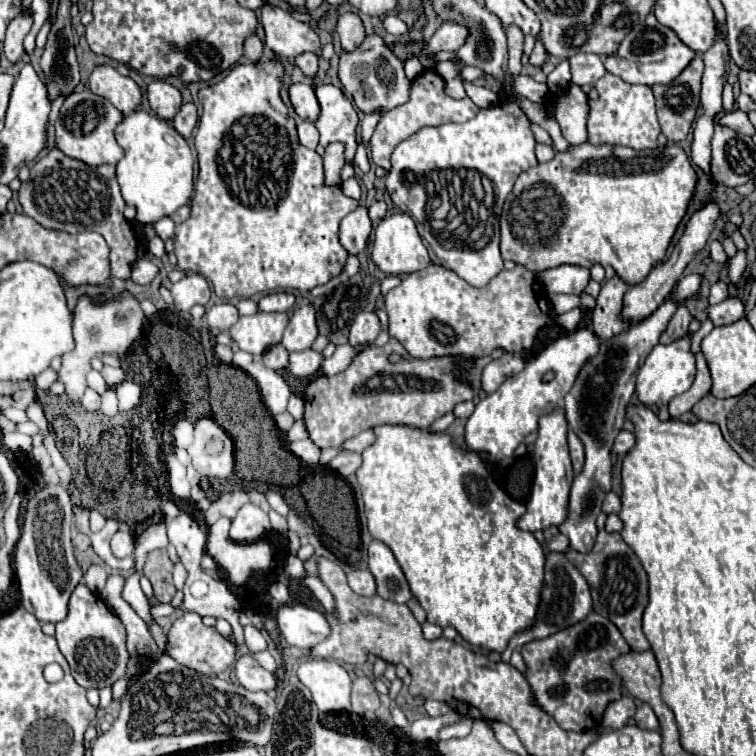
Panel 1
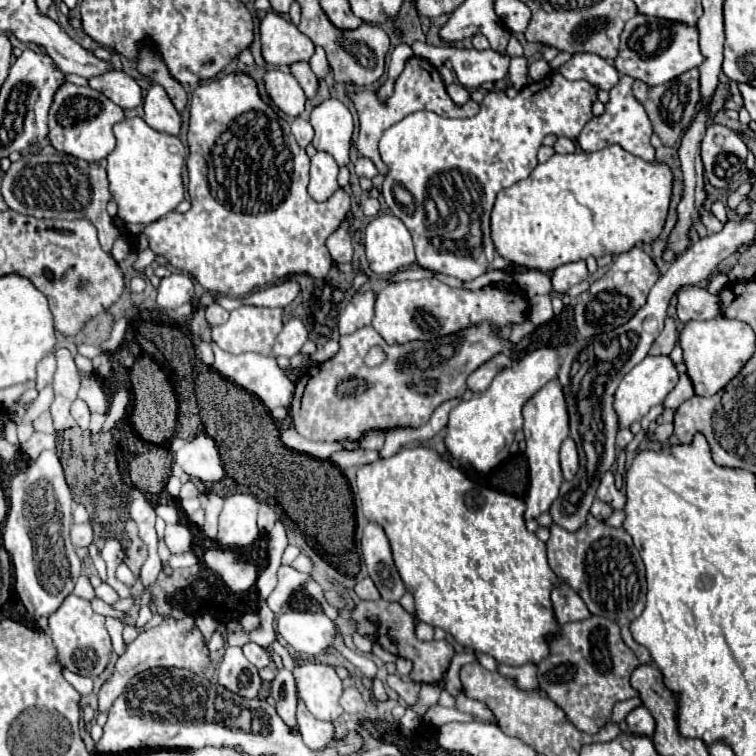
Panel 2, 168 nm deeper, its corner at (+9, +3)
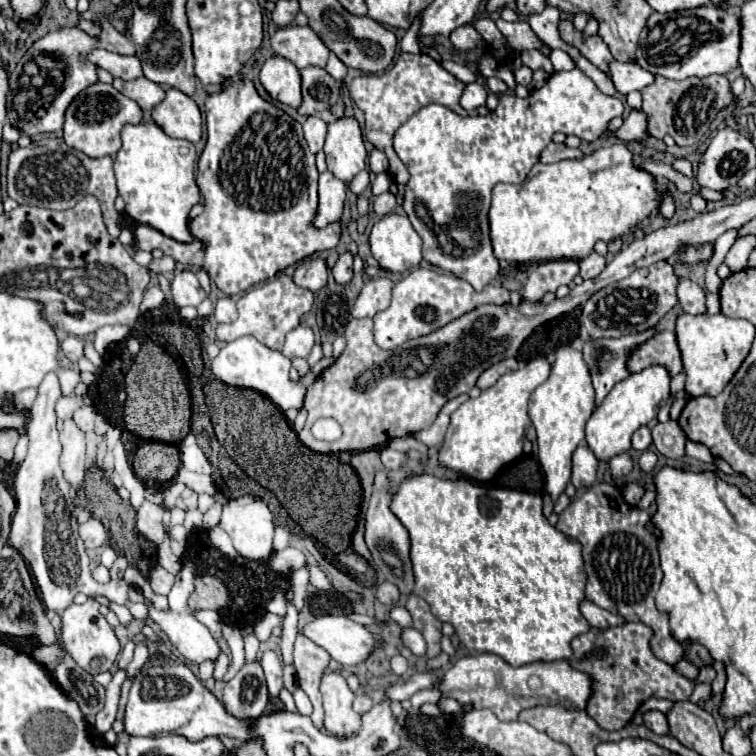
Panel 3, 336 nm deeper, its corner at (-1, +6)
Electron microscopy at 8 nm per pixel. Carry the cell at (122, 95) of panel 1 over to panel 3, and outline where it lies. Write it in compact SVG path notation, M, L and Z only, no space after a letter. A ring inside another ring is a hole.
M144 76L138 78L138 80L132 80L132 82L116 78L114 86L124 96L132 98L142 110L152 110L166 98L166 90L160 84L156 84L156 82L152 82L152 80L144 78Z

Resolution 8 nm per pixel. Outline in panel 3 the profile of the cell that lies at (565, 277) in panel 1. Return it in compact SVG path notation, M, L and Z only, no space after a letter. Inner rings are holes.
M596 252L588 254L586 258L580 260L580 276L582 278L596 278L604 270L606 262L608 262L606 256L600 256Z

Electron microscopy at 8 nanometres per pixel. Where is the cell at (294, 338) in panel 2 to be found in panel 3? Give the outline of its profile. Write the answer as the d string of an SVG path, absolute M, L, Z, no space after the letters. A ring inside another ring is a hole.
M298 326L286 336L286 344L282 348L282 354L286 358L308 358L310 350L314 346L314 332L308 326Z

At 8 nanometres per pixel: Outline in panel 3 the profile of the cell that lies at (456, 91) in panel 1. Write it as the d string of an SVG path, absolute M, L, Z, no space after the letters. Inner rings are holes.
M480 82L468 84L464 94L462 94L460 104L462 104L464 110L474 110L478 106L484 106L486 104L486 88Z

